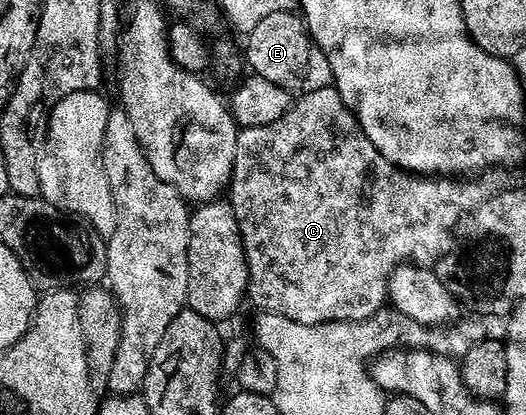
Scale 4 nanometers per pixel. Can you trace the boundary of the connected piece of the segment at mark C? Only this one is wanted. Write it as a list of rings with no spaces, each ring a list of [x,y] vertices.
[[[322,88],[312,92],[304,91],[303,97],[296,99],[291,108],[277,118],[277,122],[269,122],[269,126],[253,126],[240,128],[235,161],[231,171],[229,185],[229,203],[237,218],[237,226],[241,234],[241,242],[247,259],[247,295],[248,301],[256,304],[256,309],[273,314],[281,314],[293,322],[302,324],[324,324],[334,320],[364,320],[369,318],[388,303],[387,283],[391,272],[404,262],[420,266],[433,266],[443,257],[444,252],[451,247],[460,220],[474,213],[486,201],[489,195],[487,184],[495,180],[495,172],[488,170],[481,178],[452,178],[449,176],[420,176],[397,167],[361,130],[355,115],[345,106],[341,94],[334,88]]]

